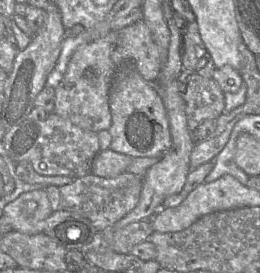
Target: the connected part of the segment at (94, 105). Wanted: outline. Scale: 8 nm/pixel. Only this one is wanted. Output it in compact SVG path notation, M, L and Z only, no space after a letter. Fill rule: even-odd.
M143 19L121 29L111 30L106 36L82 45L75 51L66 72L54 80L54 112L87 131L99 133L109 130L110 89L118 69L126 63L131 63L145 80L157 82L161 70L161 53Z

